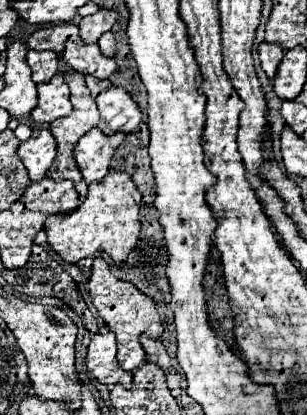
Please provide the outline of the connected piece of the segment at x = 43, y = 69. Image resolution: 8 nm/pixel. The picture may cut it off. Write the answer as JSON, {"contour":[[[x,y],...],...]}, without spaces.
{"contour":[[[28,51],[26,57],[30,69],[32,69],[32,81],[34,83],[46,83],[54,77],[58,71],[58,55],[54,51]]]}

